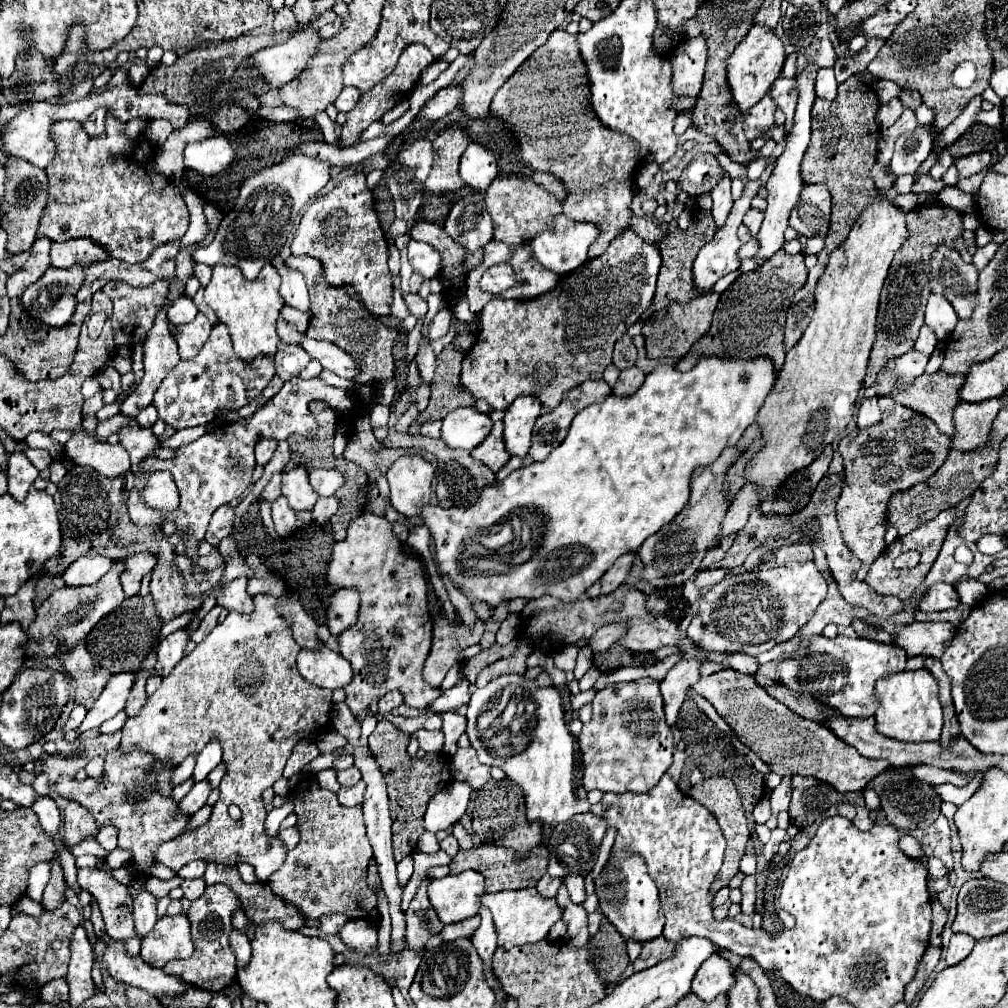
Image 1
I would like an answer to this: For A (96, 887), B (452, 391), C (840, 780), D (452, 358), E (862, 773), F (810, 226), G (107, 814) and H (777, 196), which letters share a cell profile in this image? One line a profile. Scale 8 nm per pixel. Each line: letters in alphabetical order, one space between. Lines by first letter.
A
B D
C E
F
G
H

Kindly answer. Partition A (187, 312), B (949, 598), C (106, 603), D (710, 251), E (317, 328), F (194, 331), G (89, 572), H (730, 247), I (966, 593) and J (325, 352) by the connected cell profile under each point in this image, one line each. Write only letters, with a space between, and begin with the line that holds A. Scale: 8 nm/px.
A
B
C
D H
E
F
G
I
J

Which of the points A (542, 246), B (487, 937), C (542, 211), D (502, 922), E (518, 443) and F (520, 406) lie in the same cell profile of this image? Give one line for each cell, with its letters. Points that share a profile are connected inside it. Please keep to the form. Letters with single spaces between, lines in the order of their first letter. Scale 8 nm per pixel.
A
B
C
D
E F

